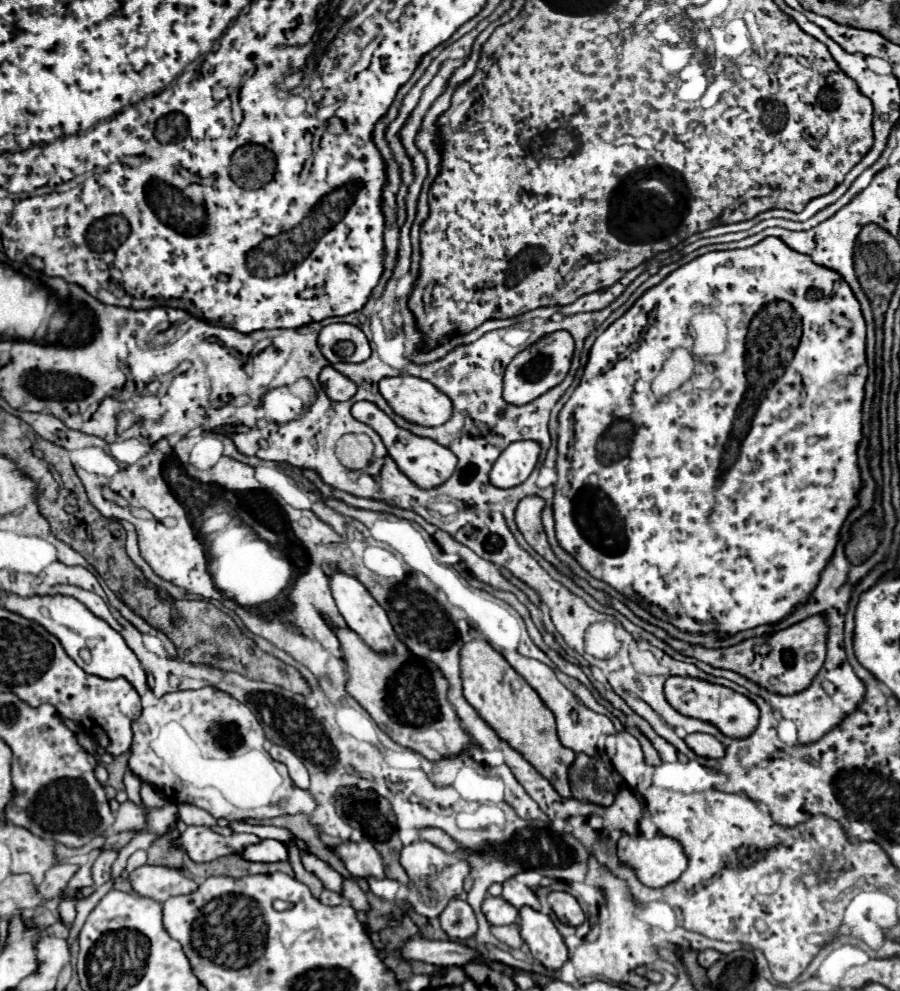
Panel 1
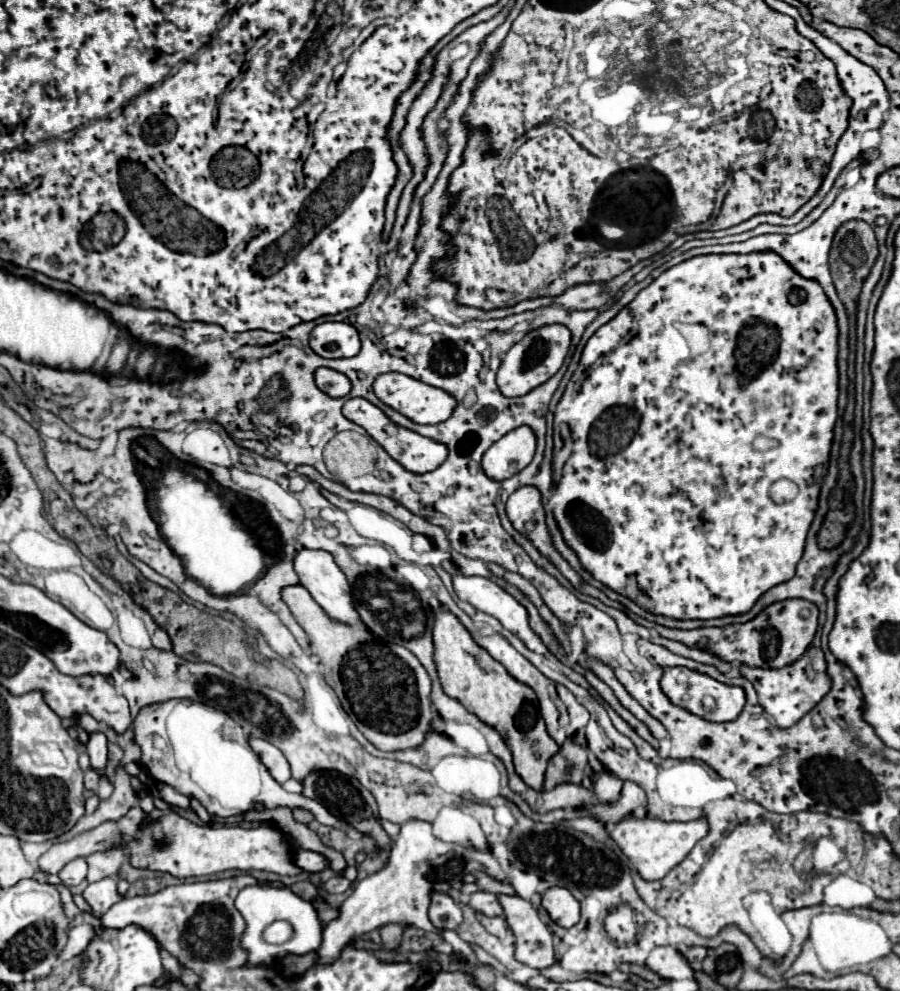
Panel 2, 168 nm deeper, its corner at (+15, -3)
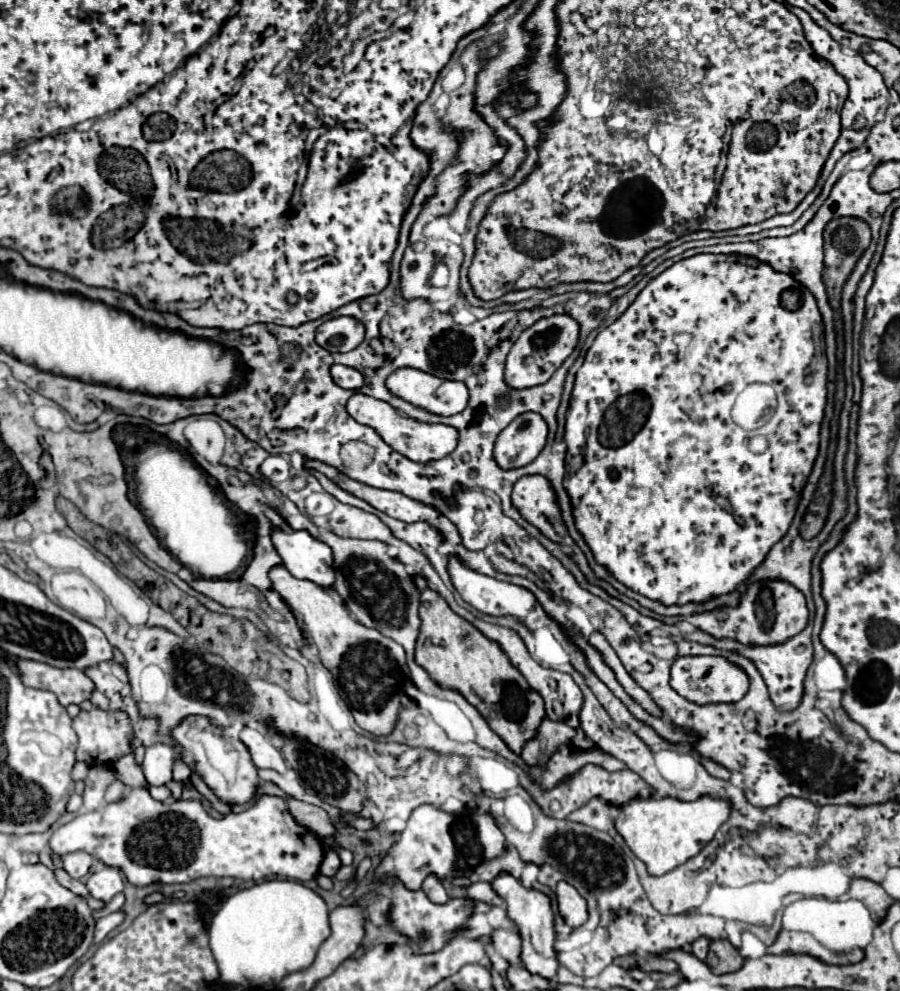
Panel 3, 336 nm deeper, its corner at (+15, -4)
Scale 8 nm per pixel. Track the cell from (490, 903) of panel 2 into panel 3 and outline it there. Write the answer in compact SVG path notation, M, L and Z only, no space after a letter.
M477 882L477 884L471 884L467 888L467 898L475 900L475 902L485 902L489 906L501 906L503 900L493 892L491 884L489 882Z

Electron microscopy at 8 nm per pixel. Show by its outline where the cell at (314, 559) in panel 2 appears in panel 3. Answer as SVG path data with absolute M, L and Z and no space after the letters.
M279 528L273 530L273 544L283 560L283 566L295 578L309 580L321 588L333 588L333 552L327 544L315 540L305 530L285 534Z

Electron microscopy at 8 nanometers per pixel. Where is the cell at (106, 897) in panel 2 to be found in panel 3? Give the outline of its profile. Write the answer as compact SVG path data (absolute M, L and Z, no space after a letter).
M105 866L101 872L95 872L87 880L87 890L93 898L109 902L115 894L123 890L123 874L117 868Z

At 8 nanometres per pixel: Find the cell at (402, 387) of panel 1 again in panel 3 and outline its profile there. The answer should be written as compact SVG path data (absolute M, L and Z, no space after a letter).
M413 368L395 370L385 384L393 396L403 398L409 404L425 408L437 416L459 414L467 406L469 398L469 390L463 382L441 380Z

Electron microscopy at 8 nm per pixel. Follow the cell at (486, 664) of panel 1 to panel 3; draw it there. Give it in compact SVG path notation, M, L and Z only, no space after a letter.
M425 590L421 594L419 616L421 632L415 662L423 666L441 688L461 692L461 696L481 712L493 732L497 732L515 754L521 754L525 740L533 740L537 724L545 718L541 696L529 686L523 674L511 666L499 644L491 642L467 620L457 616L437 592Z

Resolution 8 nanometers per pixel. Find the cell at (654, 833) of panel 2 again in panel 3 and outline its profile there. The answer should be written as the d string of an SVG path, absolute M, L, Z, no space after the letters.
M703 796L695 802L681 802L675 798L635 798L621 808L621 814L615 820L615 828L631 852L641 862L645 862L647 872L651 876L661 876L699 854L699 850L713 840L715 832L727 818L729 802L711 796Z

